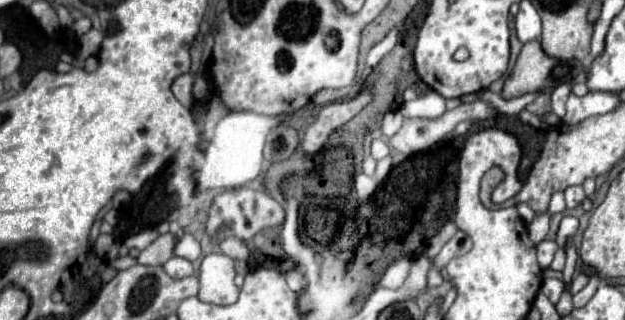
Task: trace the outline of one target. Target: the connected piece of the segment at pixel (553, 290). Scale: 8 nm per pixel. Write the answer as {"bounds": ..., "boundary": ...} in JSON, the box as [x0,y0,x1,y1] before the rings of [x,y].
{"bounds":[541,279,565,303],"boundary":[[[545,279],[541,285],[541,291],[551,299],[551,303],[557,303],[561,293],[565,291],[565,285],[559,279]]]}

